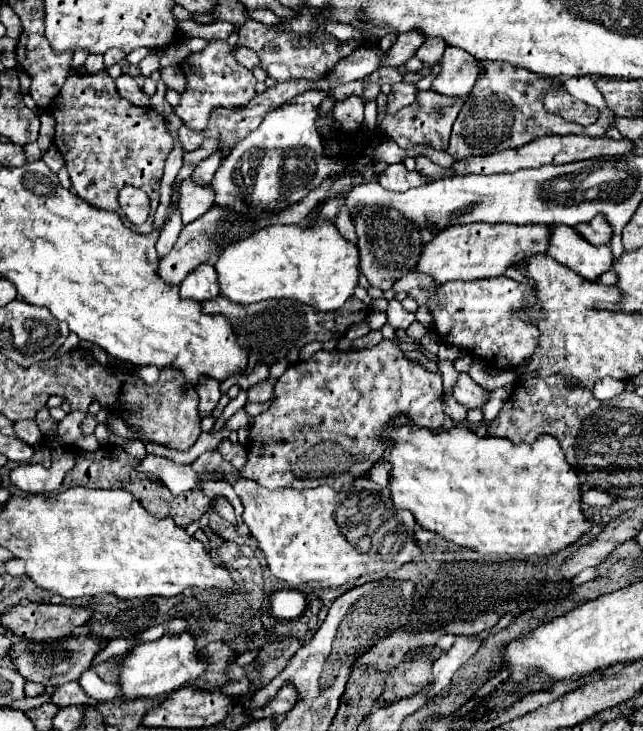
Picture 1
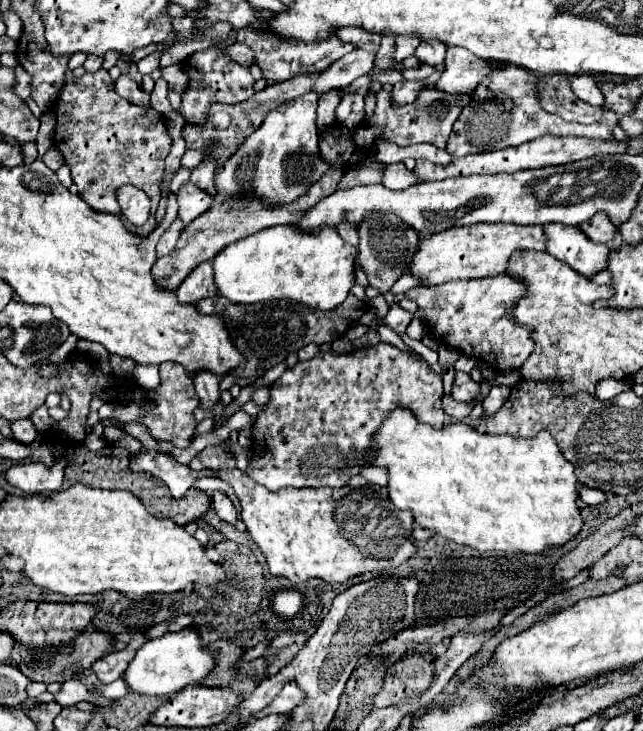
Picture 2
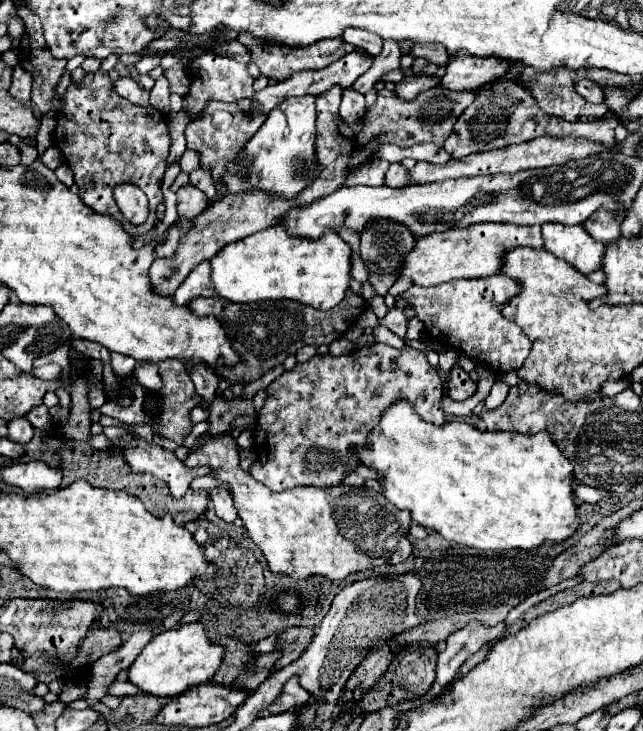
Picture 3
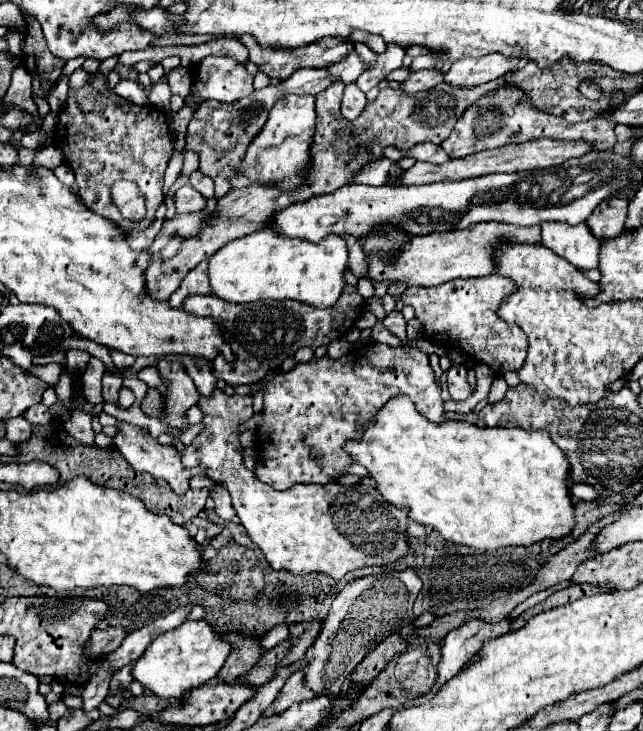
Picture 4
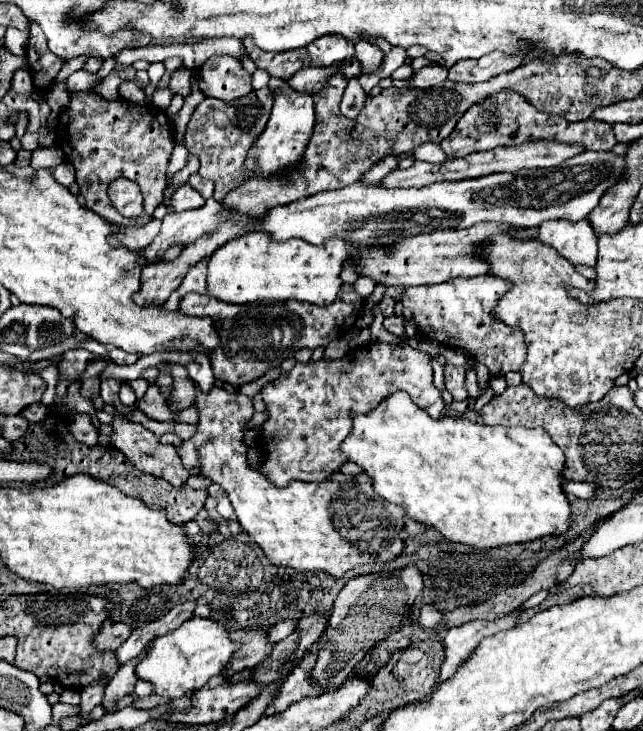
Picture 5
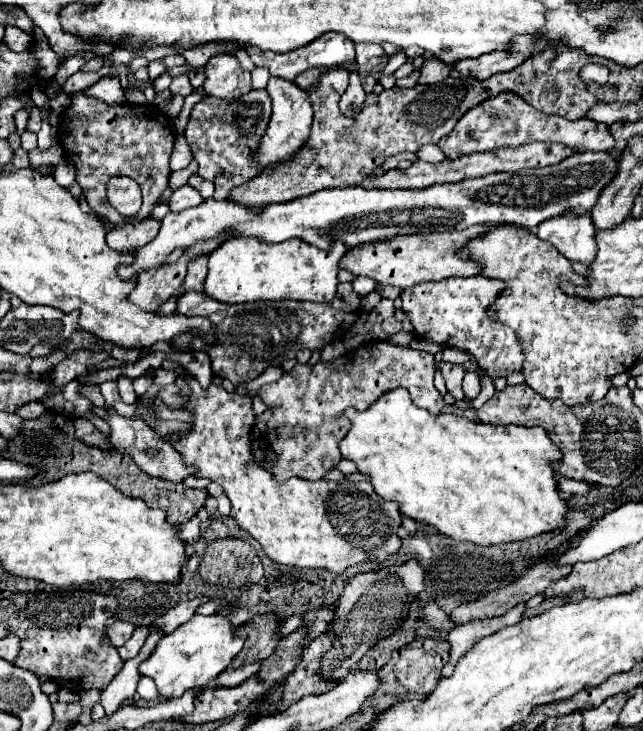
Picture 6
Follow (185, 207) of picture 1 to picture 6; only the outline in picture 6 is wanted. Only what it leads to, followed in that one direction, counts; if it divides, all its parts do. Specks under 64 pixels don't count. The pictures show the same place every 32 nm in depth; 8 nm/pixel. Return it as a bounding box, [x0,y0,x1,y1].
[170,184,204,212]

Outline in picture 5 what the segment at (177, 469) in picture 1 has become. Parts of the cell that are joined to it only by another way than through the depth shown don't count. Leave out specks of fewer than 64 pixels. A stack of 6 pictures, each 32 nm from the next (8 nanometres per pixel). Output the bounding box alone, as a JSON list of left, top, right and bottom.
[112,418,198,490]

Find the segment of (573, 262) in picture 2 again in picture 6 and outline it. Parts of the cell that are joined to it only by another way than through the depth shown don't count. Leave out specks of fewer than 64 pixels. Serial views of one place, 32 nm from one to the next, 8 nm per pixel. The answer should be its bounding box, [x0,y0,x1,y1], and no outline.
[536,214,596,264]

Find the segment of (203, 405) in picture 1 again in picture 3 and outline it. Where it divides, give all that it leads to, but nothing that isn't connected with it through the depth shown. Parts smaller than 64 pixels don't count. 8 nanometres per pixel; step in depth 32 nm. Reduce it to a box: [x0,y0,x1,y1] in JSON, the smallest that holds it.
[190,366,218,404]

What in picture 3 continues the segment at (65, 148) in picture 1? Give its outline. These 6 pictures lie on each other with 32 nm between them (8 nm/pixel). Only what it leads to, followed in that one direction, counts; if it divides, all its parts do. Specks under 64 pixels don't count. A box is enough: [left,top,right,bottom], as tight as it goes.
[54,70,170,234]

